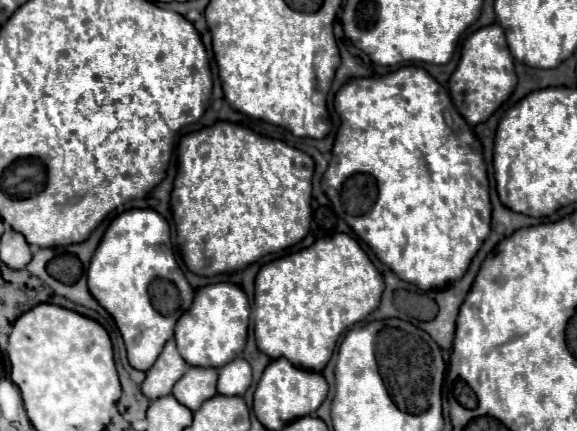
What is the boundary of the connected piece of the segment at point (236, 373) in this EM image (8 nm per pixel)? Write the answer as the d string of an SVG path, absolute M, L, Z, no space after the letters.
M234 358L232 362L218 368L218 394L242 396L252 382L252 368L244 358Z

